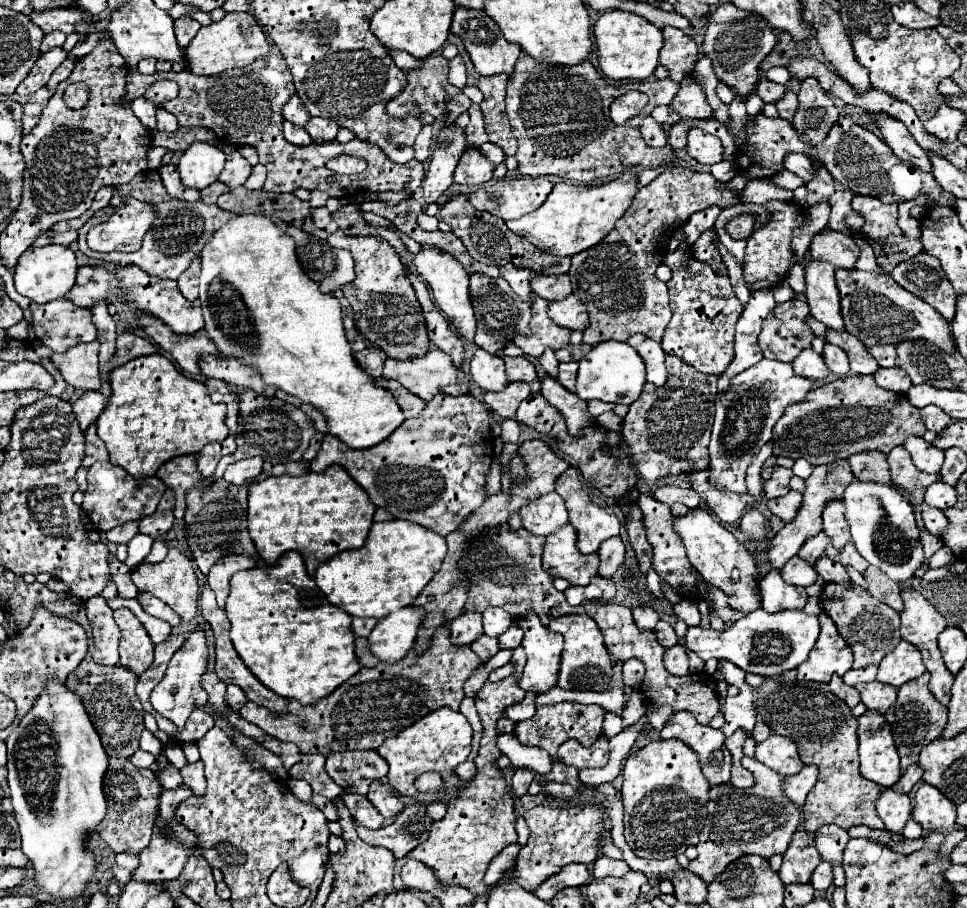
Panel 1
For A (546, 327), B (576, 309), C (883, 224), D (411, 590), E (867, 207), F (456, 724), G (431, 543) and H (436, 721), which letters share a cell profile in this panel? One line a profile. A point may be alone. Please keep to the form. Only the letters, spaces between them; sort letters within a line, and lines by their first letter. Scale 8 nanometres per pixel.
A
B
C E
D G
F H

